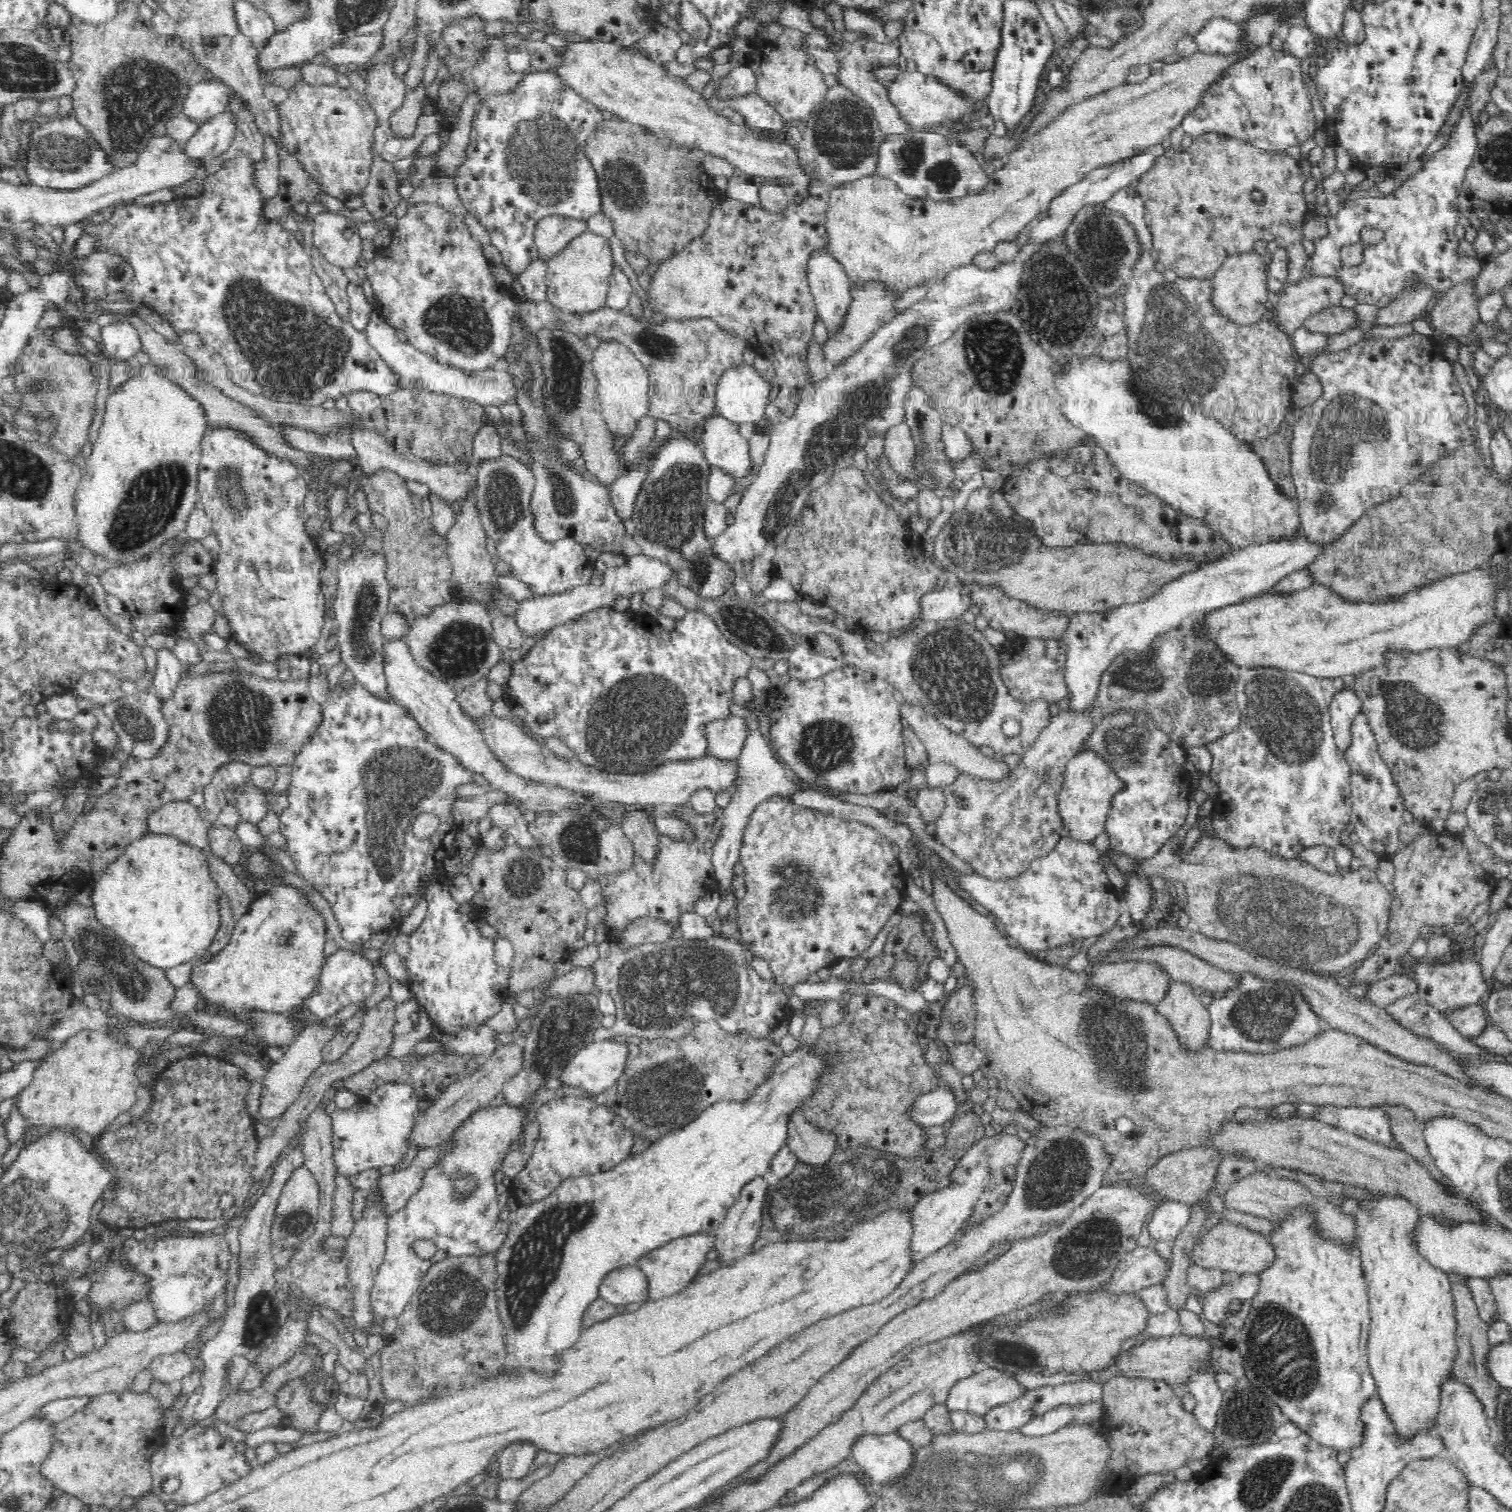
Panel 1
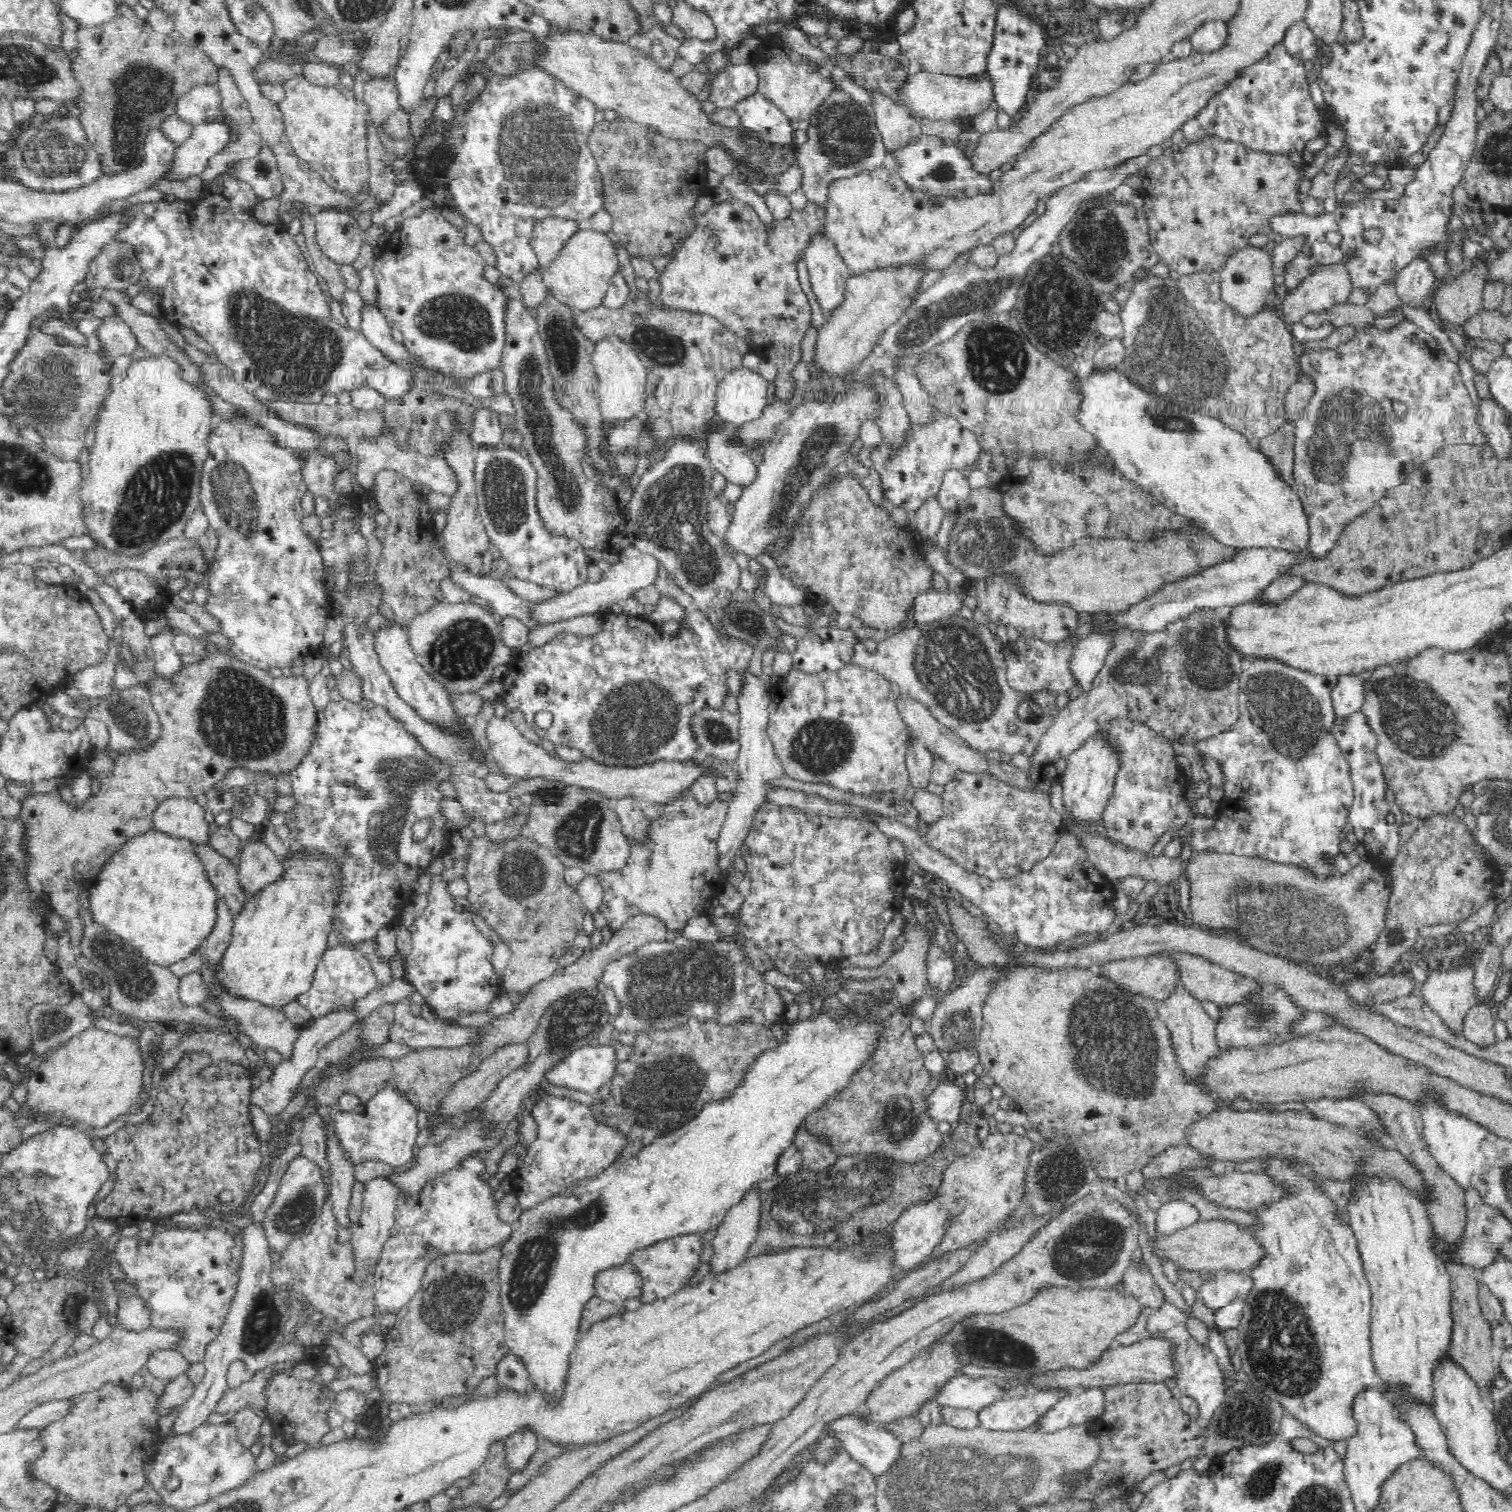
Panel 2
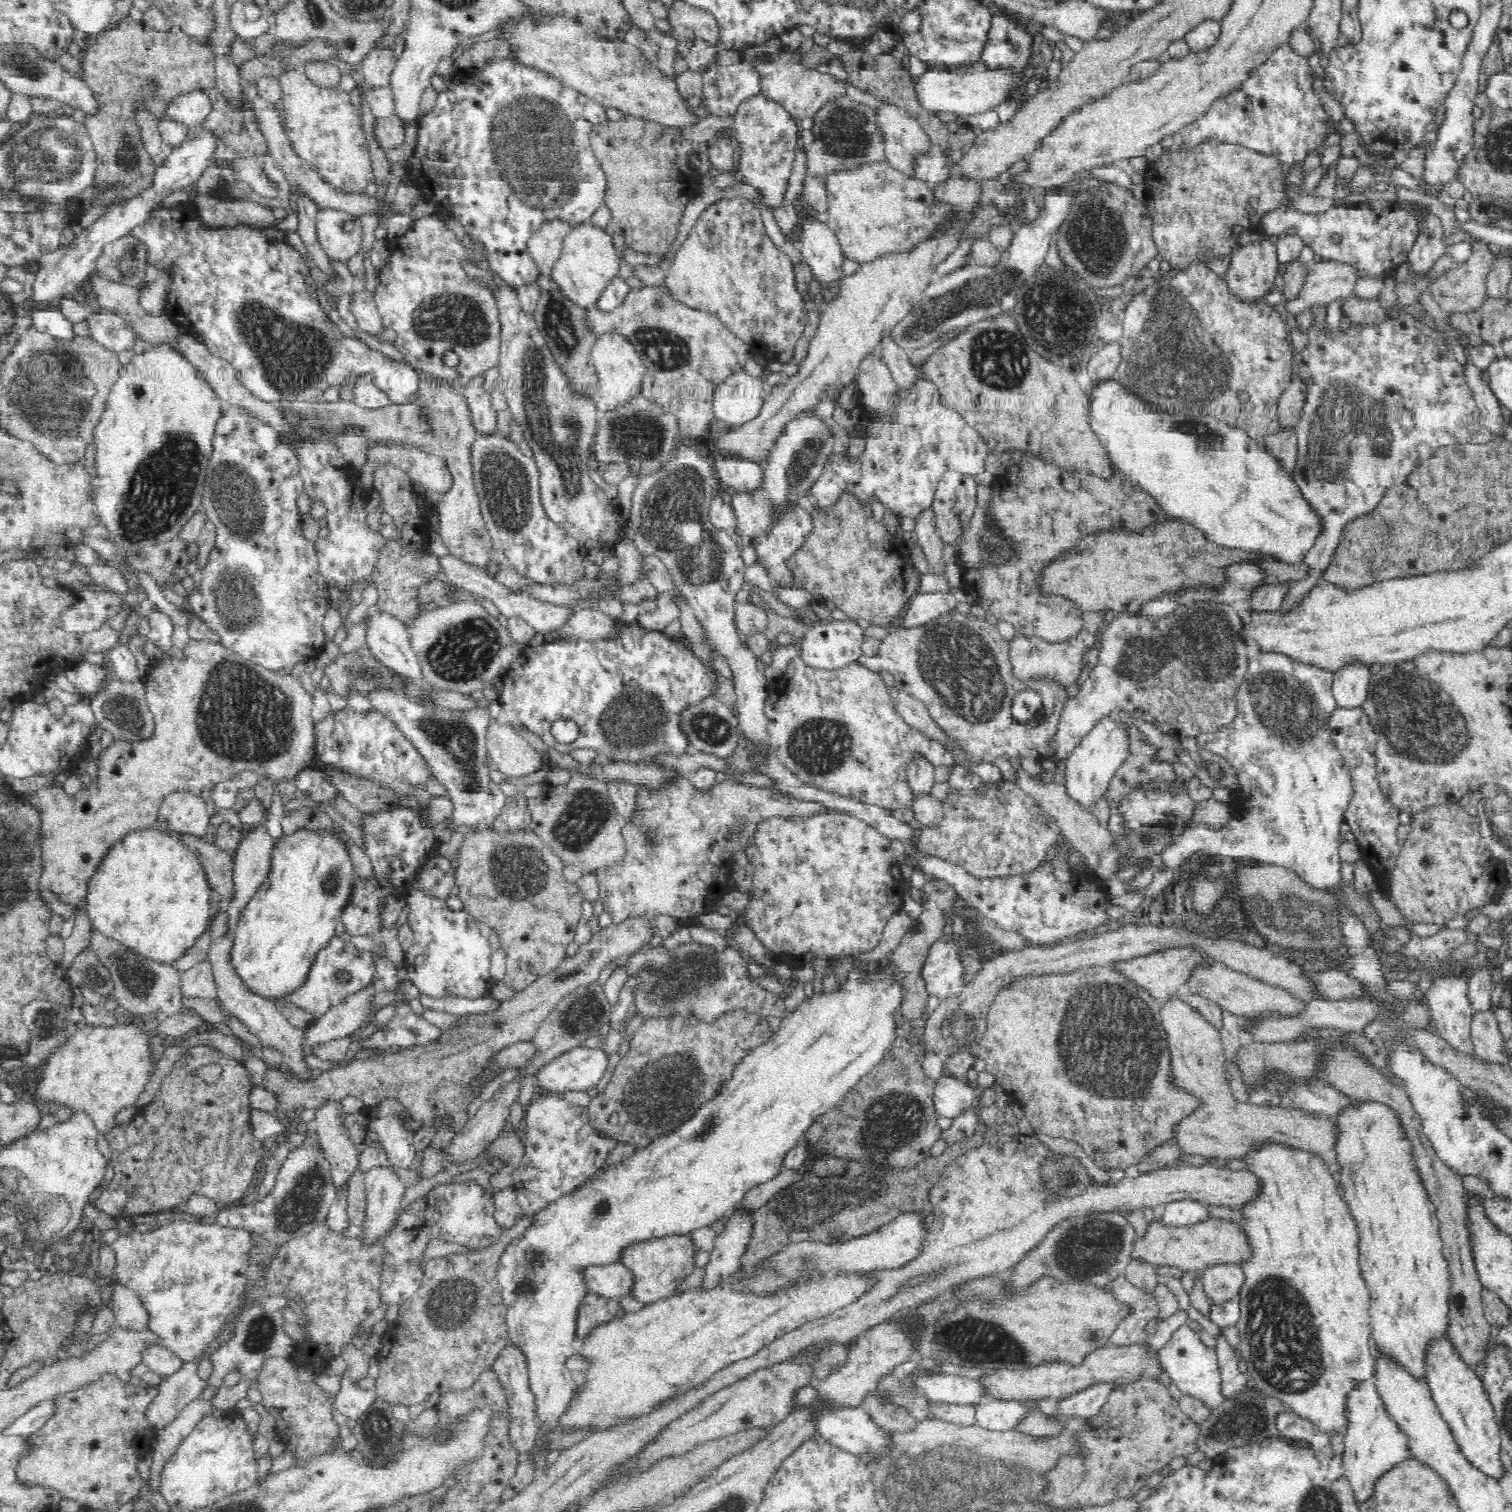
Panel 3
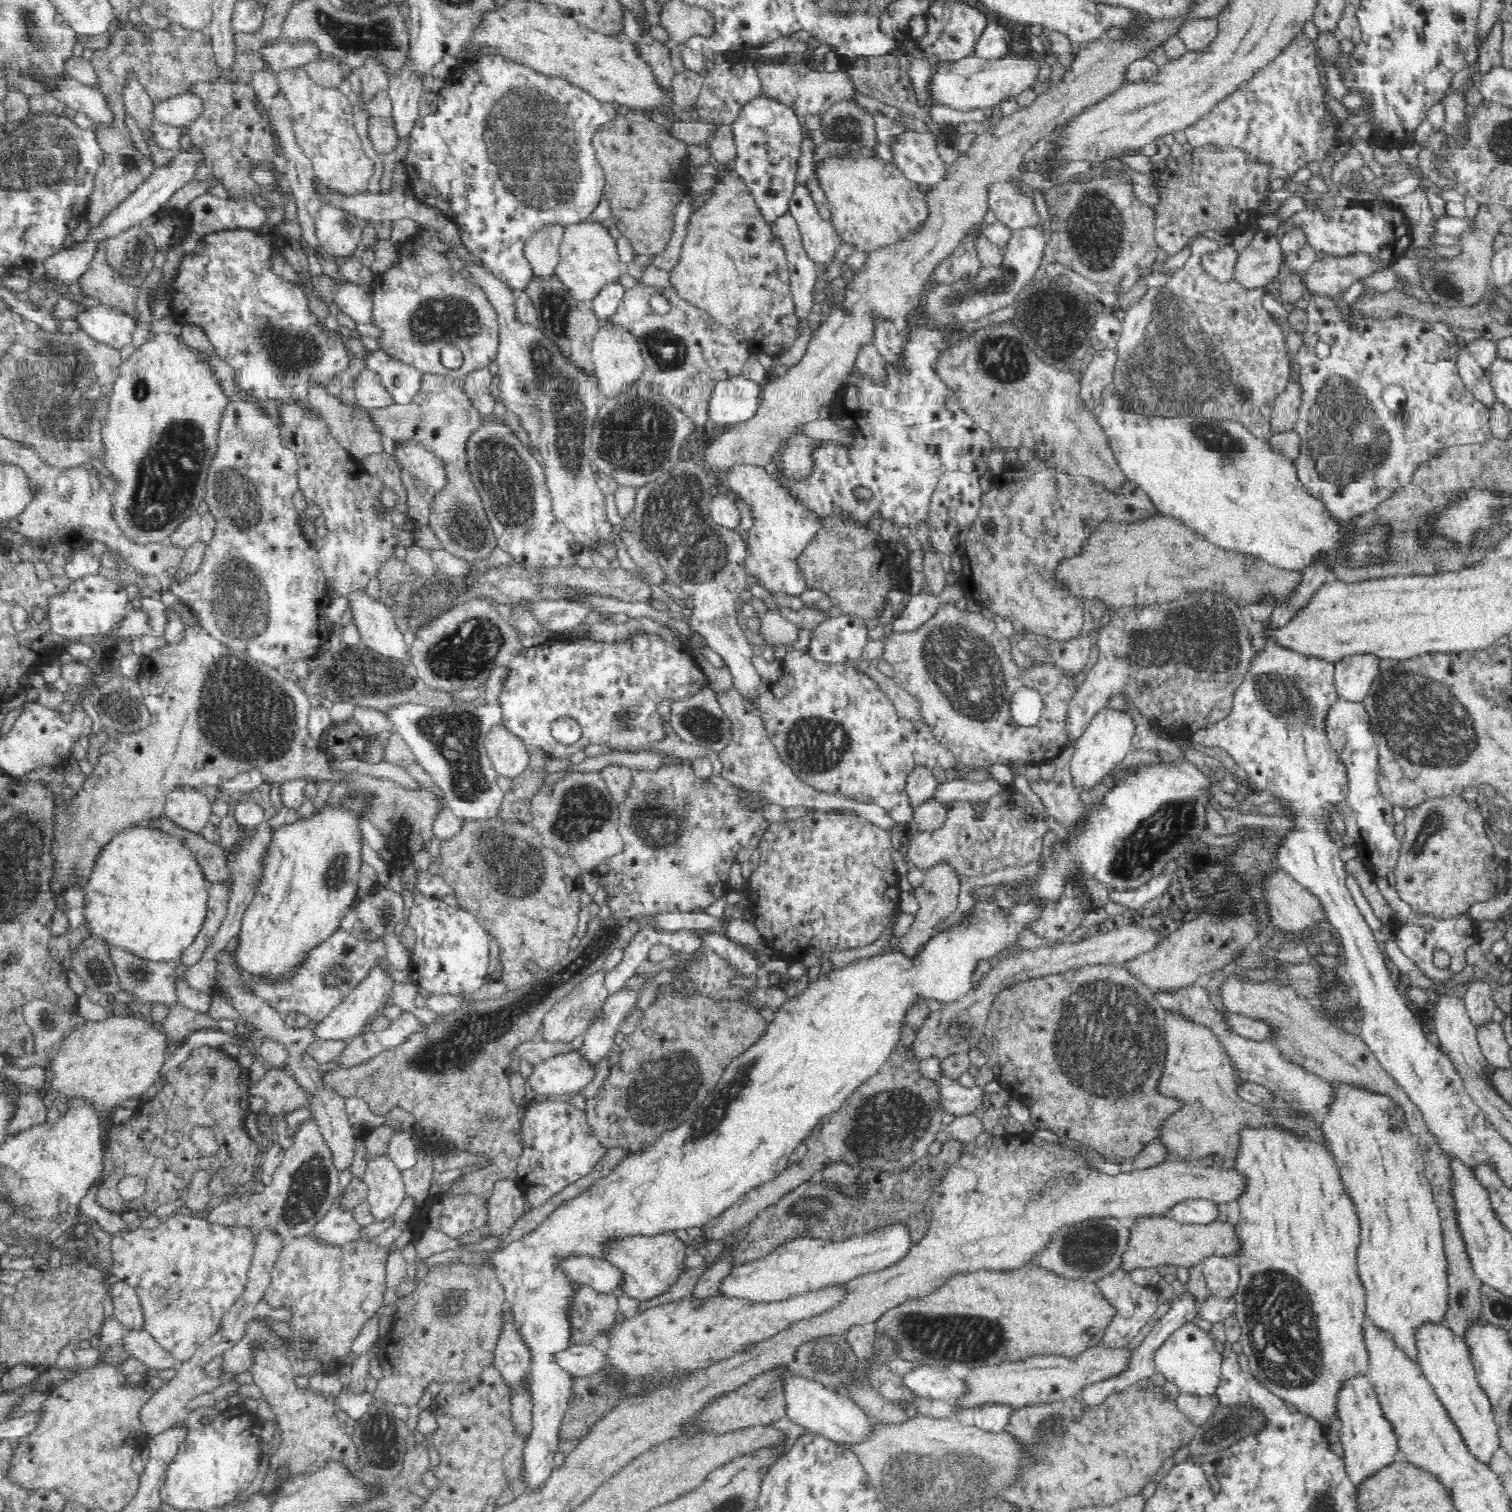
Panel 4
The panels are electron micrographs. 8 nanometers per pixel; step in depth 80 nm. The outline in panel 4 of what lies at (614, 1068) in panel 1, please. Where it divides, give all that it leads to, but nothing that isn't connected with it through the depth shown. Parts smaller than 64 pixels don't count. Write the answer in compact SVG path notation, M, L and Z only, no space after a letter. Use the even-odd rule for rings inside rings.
M575 1051L532 1066L527 1086L540 1096L573 1094L582 1090L595 1075L596 1070Z

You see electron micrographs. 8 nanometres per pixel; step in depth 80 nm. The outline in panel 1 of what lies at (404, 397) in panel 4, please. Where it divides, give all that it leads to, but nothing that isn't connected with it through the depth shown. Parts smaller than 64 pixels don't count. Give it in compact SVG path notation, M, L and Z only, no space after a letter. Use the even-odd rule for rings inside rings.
M238 157L234 160L226 160L219 170L206 177L204 192L198 198L118 207L109 220L96 225L84 225L81 232L88 231L89 234L99 238L98 250L118 252L127 257L134 267L134 278L124 290L126 300L144 303L158 316L168 321L176 334L180 334L182 331L196 332L206 344L209 344L223 358L230 371L232 382L245 388L250 394L264 395L280 402L302 403L312 406L321 405L329 398L336 400L354 391L370 391L379 397L394 394L396 390L400 389L400 375L392 371L392 367L382 359L380 353L369 343L364 332L356 330L346 321L337 318L334 301L326 294L322 281L313 272L310 252L303 248L296 237L290 234L286 228L283 228L280 222L268 220L262 216L261 210L265 199L260 196L253 185L252 177L253 161L249 158Z

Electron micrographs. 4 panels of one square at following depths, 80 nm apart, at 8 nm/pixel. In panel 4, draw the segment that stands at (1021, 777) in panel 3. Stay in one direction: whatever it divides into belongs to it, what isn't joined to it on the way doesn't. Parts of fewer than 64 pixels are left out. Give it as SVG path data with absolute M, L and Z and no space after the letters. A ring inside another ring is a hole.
M1070 742L1054 760L1050 760L1055 764L1055 773L1051 780L1039 778L1035 782L1029 781L1029 786L1041 798L1046 812L1067 830L1077 825L1084 806L1070 773L1074 746L1075 742Z

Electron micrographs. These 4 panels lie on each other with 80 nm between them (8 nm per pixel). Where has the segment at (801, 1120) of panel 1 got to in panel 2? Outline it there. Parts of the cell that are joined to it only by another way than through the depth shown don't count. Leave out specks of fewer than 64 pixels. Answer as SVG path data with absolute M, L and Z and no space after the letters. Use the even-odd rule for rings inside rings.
M804 1126L798 1130L793 1144L801 1150L804 1167L811 1174L823 1174L836 1164L838 1156L829 1144L808 1134Z

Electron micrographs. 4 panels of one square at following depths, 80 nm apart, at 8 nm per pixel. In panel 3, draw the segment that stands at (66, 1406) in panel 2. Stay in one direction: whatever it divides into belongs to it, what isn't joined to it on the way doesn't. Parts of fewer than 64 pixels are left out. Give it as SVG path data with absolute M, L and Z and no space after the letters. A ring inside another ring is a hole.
M50 1399L41 1401L34 1408L30 1408L28 1412L16 1418L14 1422L9 1423L2 1430L1 1435L28 1438L40 1430L52 1416L54 1416L54 1402Z

